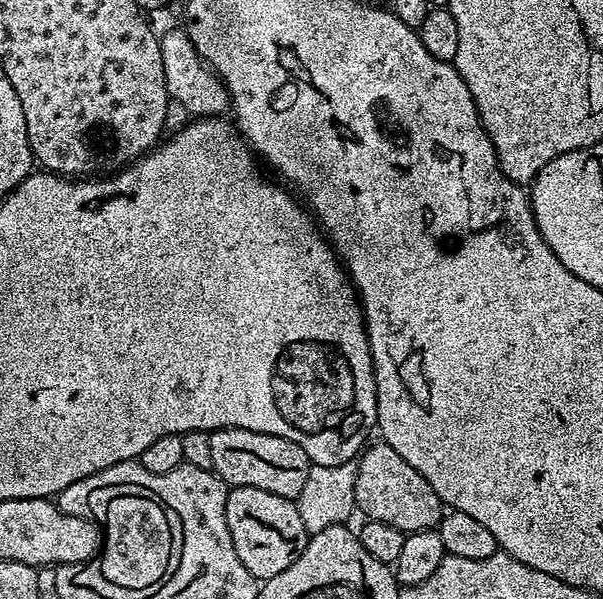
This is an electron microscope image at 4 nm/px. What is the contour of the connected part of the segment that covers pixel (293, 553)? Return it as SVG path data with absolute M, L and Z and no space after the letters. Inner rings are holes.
M236 486L228 489L225 520L229 524L229 536L233 536L233 548L237 548L237 556L241 556L241 564L249 568L256 580L285 572L307 547L309 531L301 524L298 505L290 498L273 496L273 492L261 492L261 488Z

